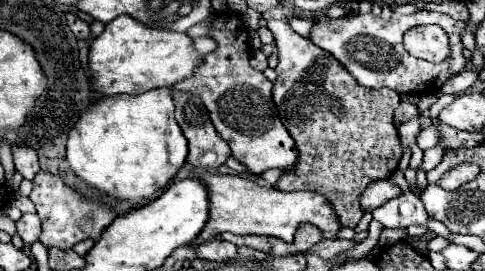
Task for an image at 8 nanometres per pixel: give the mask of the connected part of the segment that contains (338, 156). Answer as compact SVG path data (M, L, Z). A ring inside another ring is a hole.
M270 19L267 21L267 27L272 31L278 49L278 67L276 67L278 79L274 81L272 87L272 99L278 107L280 121L292 135L294 145L298 149L296 165L292 169L282 171L276 187L282 191L308 189L324 195L332 205L332 209L336 211L340 225L354 229L362 217L362 209L358 203L362 191L372 181L388 179L398 167L398 161L402 157L400 137L392 115L400 103L400 97L392 89L374 91L358 85L358 81L352 75L348 75L348 71L344 71L344 65L340 65L340 61L336 61L324 49L316 47L310 39L292 31L292 28L282 20Z

